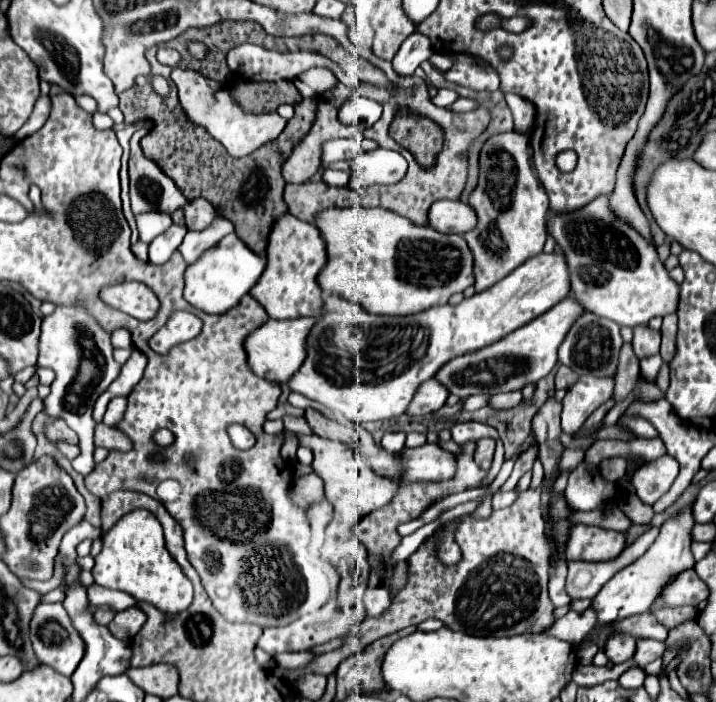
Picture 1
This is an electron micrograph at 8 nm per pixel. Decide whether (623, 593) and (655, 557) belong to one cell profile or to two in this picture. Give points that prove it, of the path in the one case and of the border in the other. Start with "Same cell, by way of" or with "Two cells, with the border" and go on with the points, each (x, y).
Same cell, by way of (638, 576)

